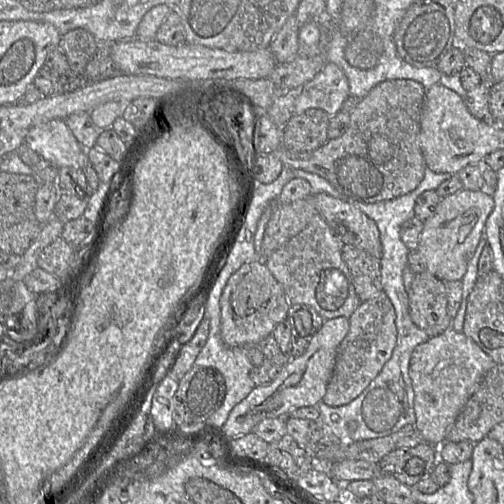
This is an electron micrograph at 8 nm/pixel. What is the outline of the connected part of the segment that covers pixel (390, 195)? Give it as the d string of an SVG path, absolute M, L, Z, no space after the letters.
M410 79L388 80L376 85L359 104L350 112L350 123L347 131L339 138L328 139L321 147L311 152L294 152L281 147L277 154L285 166L291 169L302 169L317 174L326 179L330 184L345 196L363 203L375 203L382 200L391 200L413 191L423 180L426 164L420 147L420 123L424 106L426 90L420 83Z

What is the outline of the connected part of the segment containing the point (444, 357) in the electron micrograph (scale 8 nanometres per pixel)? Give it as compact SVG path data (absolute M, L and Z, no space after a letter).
M452 327L415 347L410 358L409 376L414 391L414 426L424 442L440 446L446 441L448 430L494 365L491 357L471 338Z

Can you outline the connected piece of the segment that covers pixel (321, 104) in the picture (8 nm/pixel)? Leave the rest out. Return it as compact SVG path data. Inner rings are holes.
M327 62L320 73L300 88L293 114L321 109L333 116L341 111L348 97L349 84L344 72L336 64Z

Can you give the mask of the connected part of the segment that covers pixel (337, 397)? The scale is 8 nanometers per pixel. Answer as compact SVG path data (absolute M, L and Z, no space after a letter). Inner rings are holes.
M382 290L361 302L349 317L350 328L338 347L336 364L322 401L331 407L346 405L357 398L377 377L390 359L397 340L396 312Z

